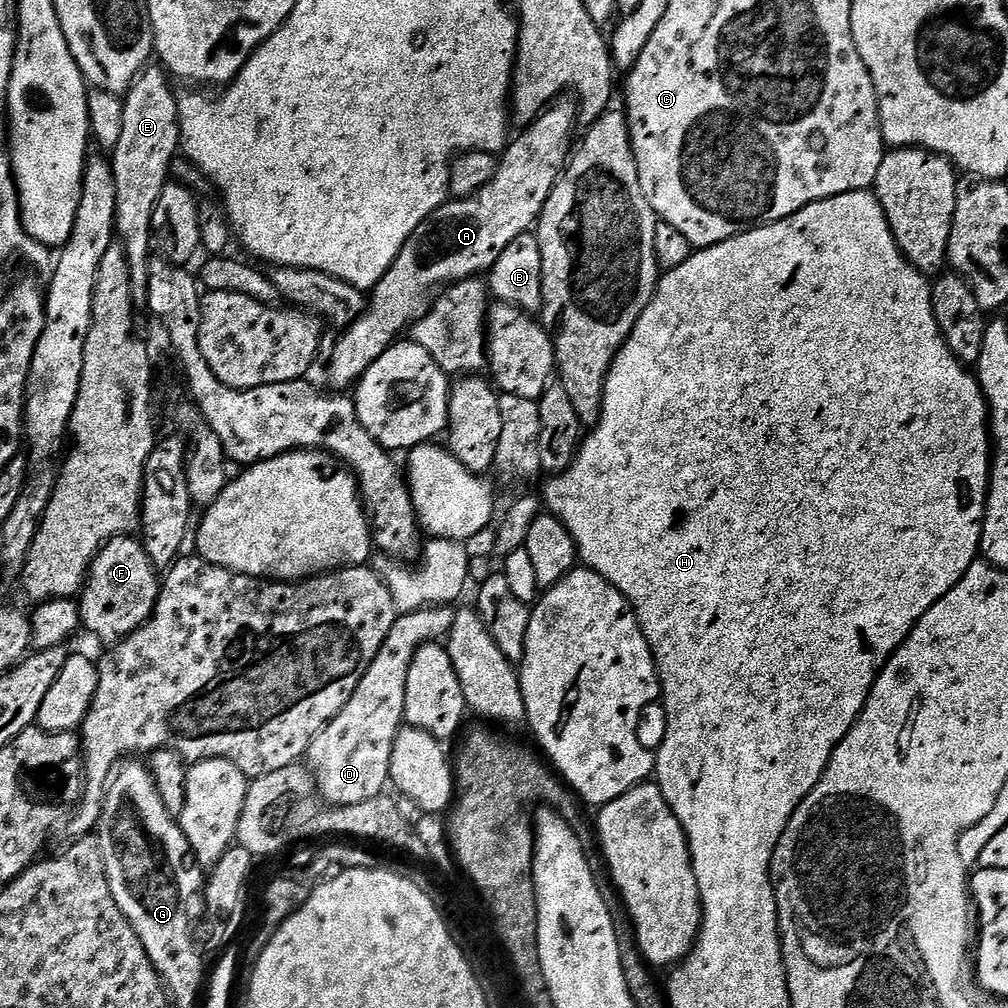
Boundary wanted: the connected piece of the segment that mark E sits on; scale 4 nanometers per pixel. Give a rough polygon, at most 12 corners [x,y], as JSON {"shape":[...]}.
{"shape":[[145,67],[110,152],[132,303],[148,306],[154,206],[181,151],[178,92]]}

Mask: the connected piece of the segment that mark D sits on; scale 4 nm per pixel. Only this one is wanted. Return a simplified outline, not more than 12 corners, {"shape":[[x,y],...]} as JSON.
{"shape":[[448,606],[397,615],[306,764],[329,805],[389,787],[406,680]]}

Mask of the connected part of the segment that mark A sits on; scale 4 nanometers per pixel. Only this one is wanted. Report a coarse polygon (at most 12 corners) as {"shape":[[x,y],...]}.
{"shape":[[575,99],[549,104],[494,178],[445,200],[328,360],[348,390],[432,307],[535,229],[570,159]]}

